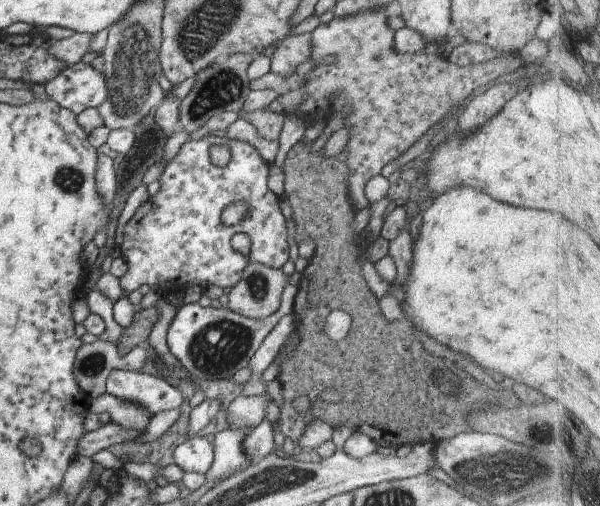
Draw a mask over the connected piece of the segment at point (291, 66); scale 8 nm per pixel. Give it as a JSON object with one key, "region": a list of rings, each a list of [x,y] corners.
{"region":[[[293,34],[279,42],[271,54],[269,72],[285,78],[295,72],[296,67],[309,60],[311,34]]]}

